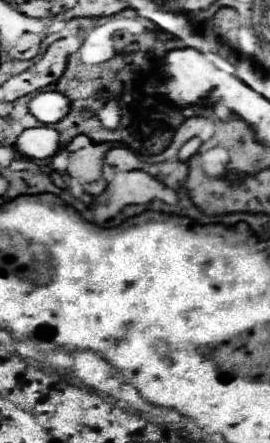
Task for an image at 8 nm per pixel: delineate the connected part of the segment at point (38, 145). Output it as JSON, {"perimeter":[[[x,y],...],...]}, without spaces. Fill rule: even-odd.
{"perimeter":[[[49,125],[25,129],[17,139],[17,149],[33,159],[47,159],[59,149],[59,133]]]}

